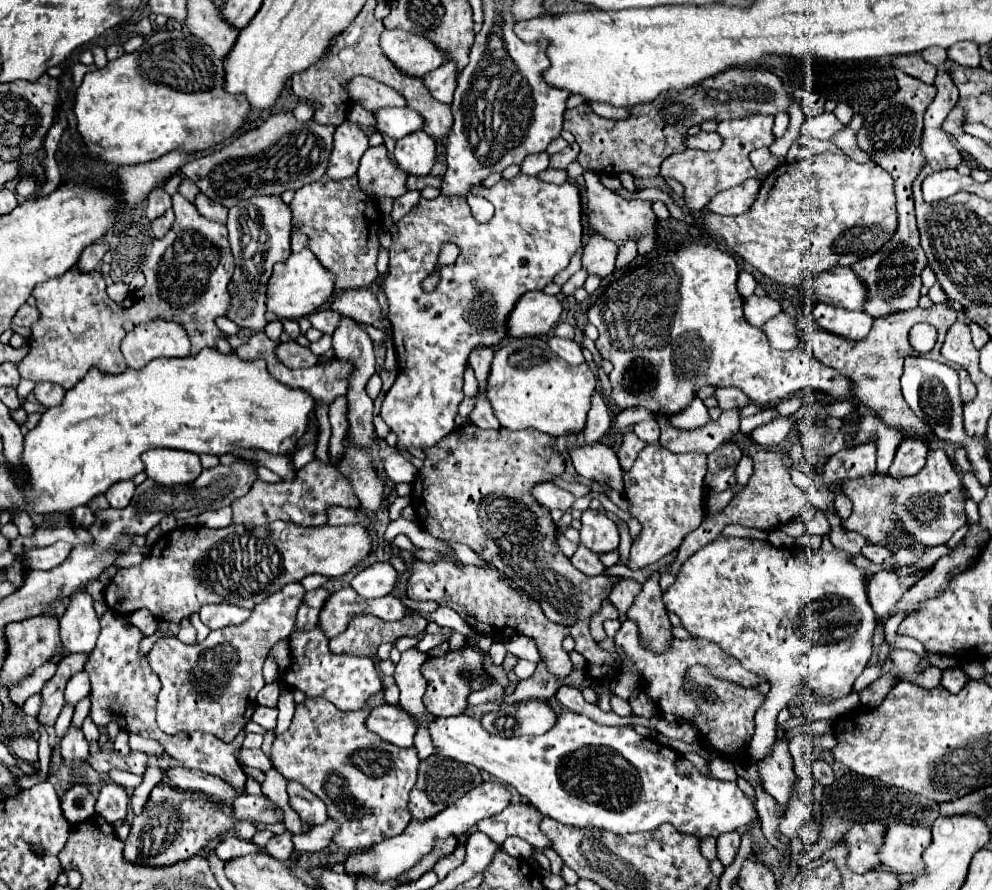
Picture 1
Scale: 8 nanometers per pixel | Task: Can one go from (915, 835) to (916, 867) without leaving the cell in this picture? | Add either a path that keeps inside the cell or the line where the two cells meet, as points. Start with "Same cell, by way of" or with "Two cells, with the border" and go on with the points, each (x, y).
Same cell, by way of (916, 850)

